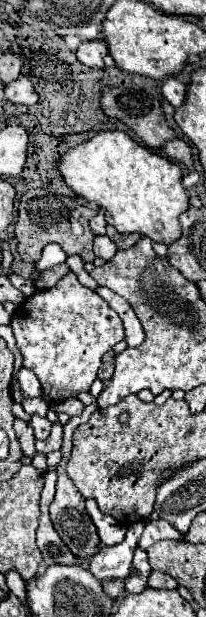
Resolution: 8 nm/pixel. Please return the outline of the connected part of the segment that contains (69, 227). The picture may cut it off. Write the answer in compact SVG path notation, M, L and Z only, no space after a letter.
M34 188L28 190L26 194L22 194L20 204L18 204L18 226L16 226L16 238L20 238L18 242L18 254L22 256L24 262L38 262L40 260L40 252L46 244L56 242L60 244L60 248L72 256L80 256L84 262L92 262L94 260L94 252L92 252L92 240L94 240L94 232L90 230L88 222L96 212L86 208L84 204L80 204L74 198L68 198L64 194L56 194L44 188Z

